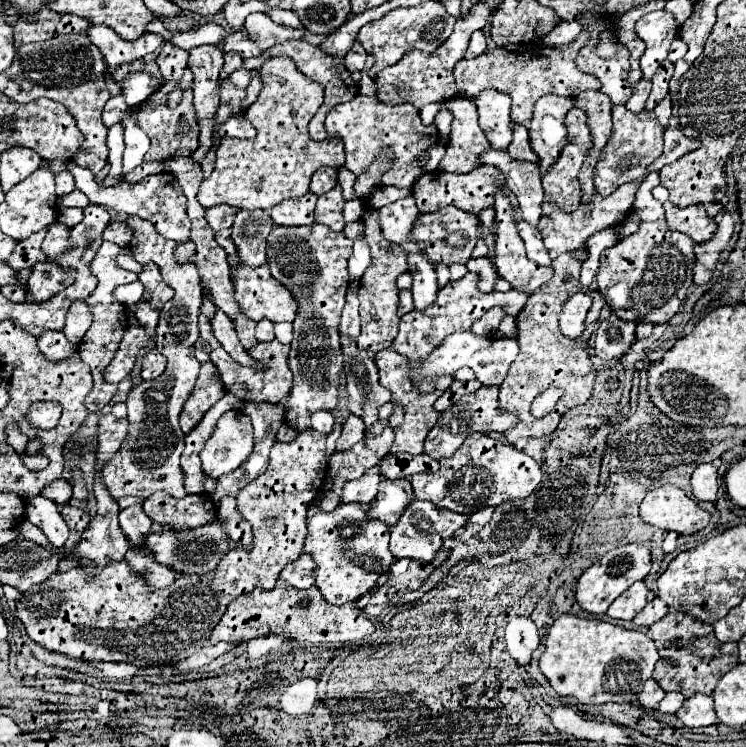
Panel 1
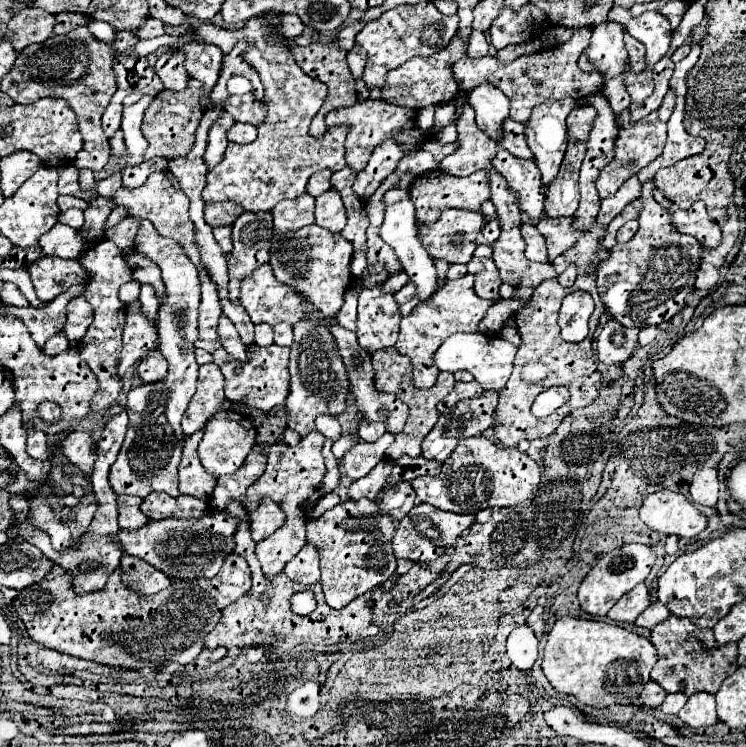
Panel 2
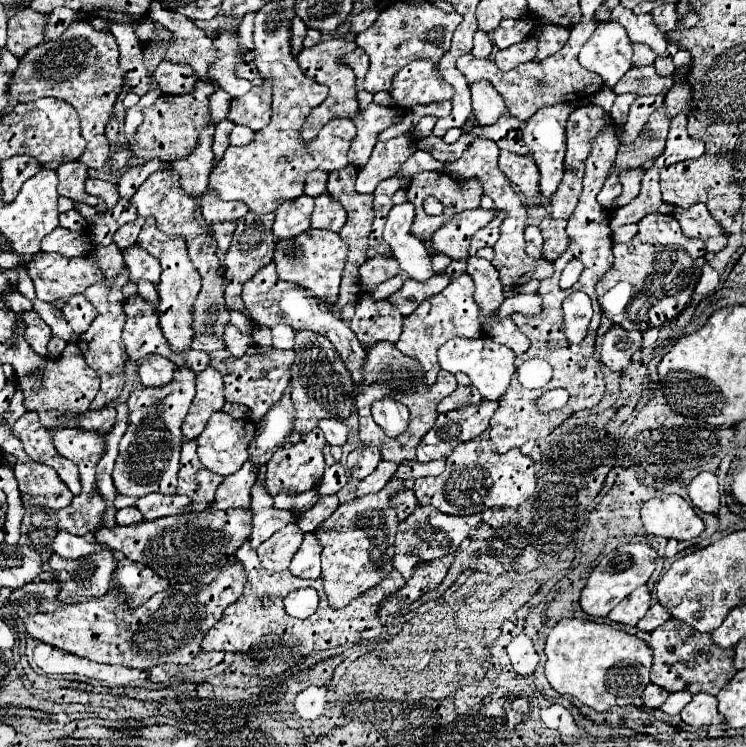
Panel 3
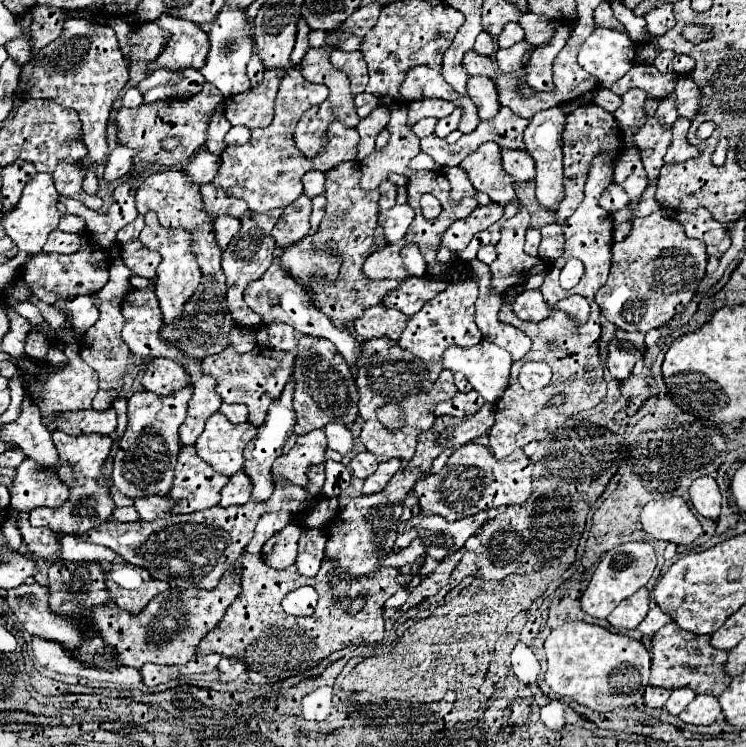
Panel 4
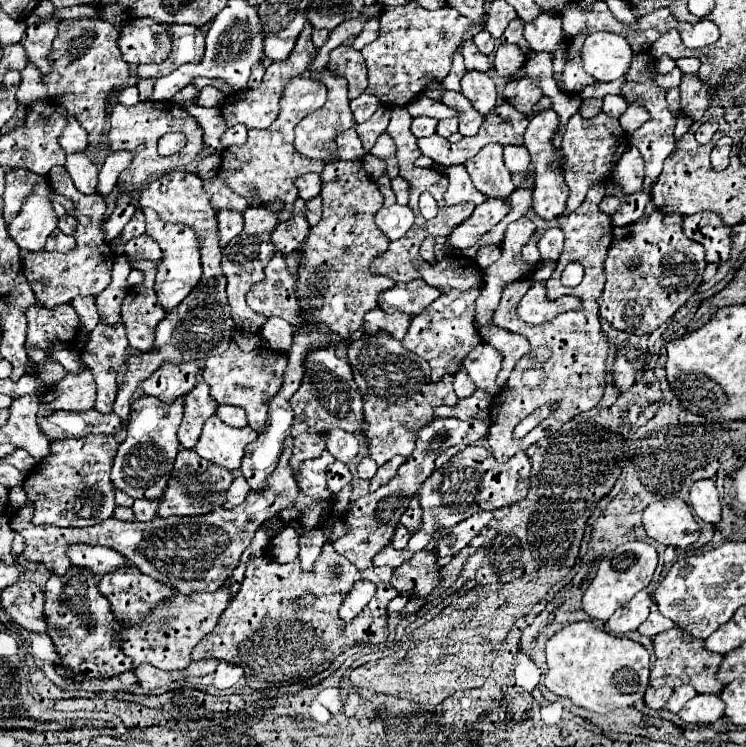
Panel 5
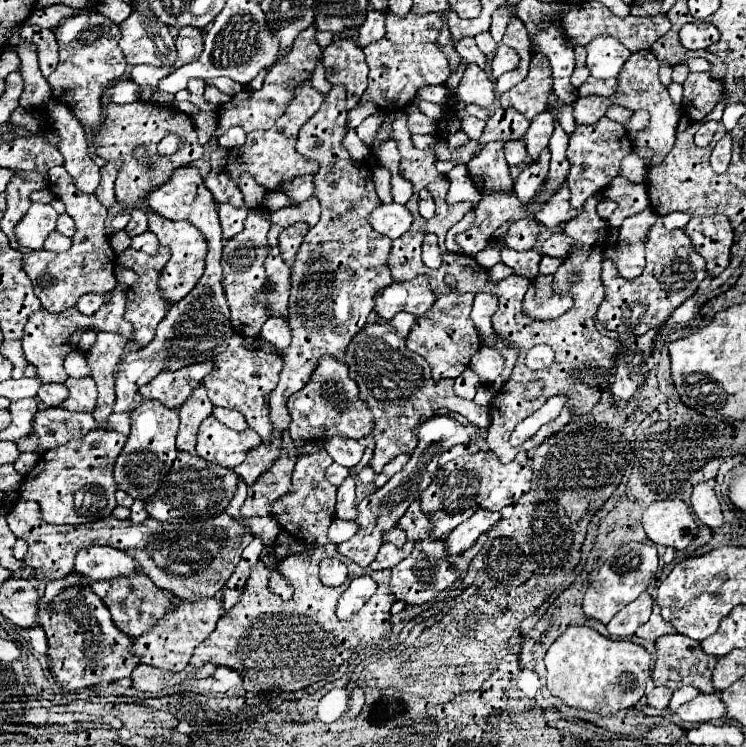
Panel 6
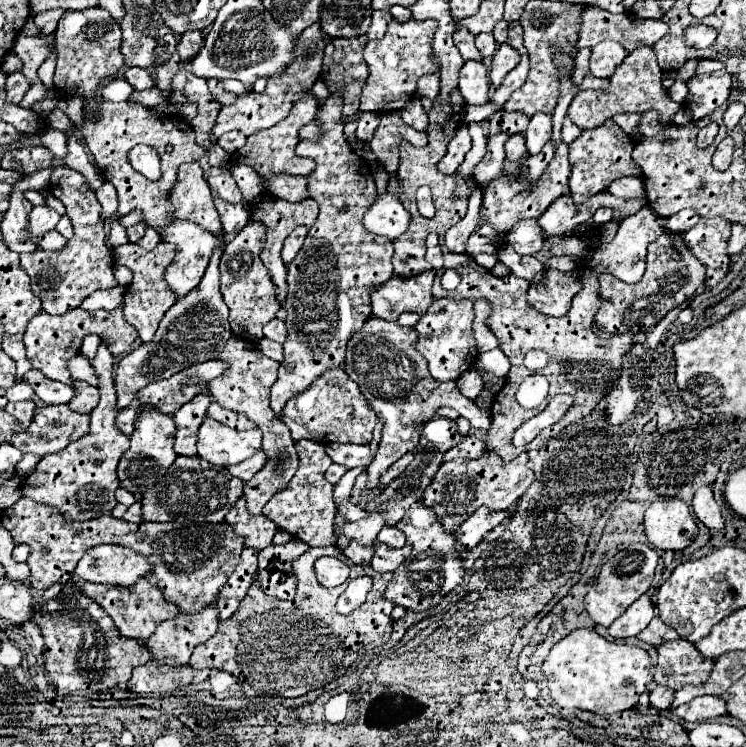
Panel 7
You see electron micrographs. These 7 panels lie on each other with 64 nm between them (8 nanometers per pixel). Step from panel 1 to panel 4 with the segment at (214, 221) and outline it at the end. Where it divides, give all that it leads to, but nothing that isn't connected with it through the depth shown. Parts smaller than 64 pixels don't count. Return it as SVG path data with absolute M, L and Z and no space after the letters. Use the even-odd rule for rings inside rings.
M204 184L200 188L200 192L202 192L204 210L206 210L206 214L212 220L220 218L220 216L242 218L242 214L248 210L244 200L236 200L232 196L224 196L224 192L220 192L220 188L216 188L216 184Z

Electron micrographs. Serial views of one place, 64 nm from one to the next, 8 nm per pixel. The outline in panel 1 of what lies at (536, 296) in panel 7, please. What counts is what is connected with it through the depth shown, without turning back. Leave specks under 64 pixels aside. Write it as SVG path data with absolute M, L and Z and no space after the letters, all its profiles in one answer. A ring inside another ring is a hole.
M578 292L568 300L559 314L559 327L565 336L576 338L584 331L584 322L588 310L592 305L592 298L583 292ZM492 308L480 320L476 320L470 330L474 334L478 334L478 336L490 336L490 334L494 334L498 330L498 324L500 324L502 316L504 316L502 308Z

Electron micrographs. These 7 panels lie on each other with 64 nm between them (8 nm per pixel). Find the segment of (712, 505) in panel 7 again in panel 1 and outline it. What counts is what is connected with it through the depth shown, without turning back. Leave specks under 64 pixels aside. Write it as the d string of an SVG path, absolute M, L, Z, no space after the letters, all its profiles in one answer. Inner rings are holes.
M700 464L692 474L692 492L698 500L716 502L718 492L718 480L716 480L718 468L714 464Z

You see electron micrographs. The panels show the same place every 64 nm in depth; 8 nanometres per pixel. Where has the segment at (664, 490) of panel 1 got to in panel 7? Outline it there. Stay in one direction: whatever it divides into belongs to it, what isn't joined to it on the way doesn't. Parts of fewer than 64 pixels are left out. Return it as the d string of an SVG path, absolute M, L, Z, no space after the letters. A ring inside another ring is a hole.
M676 498L654 502L644 514L648 542L658 550L684 550L698 534L690 508Z

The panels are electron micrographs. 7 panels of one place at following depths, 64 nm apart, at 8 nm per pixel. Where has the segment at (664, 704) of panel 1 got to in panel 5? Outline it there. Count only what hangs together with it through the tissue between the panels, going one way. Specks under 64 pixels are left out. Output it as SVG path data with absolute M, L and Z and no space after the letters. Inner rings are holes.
M682 686L682 688L676 688L674 694L670 696L670 700L666 702L666 710L678 714L680 708L690 700L690 686Z

